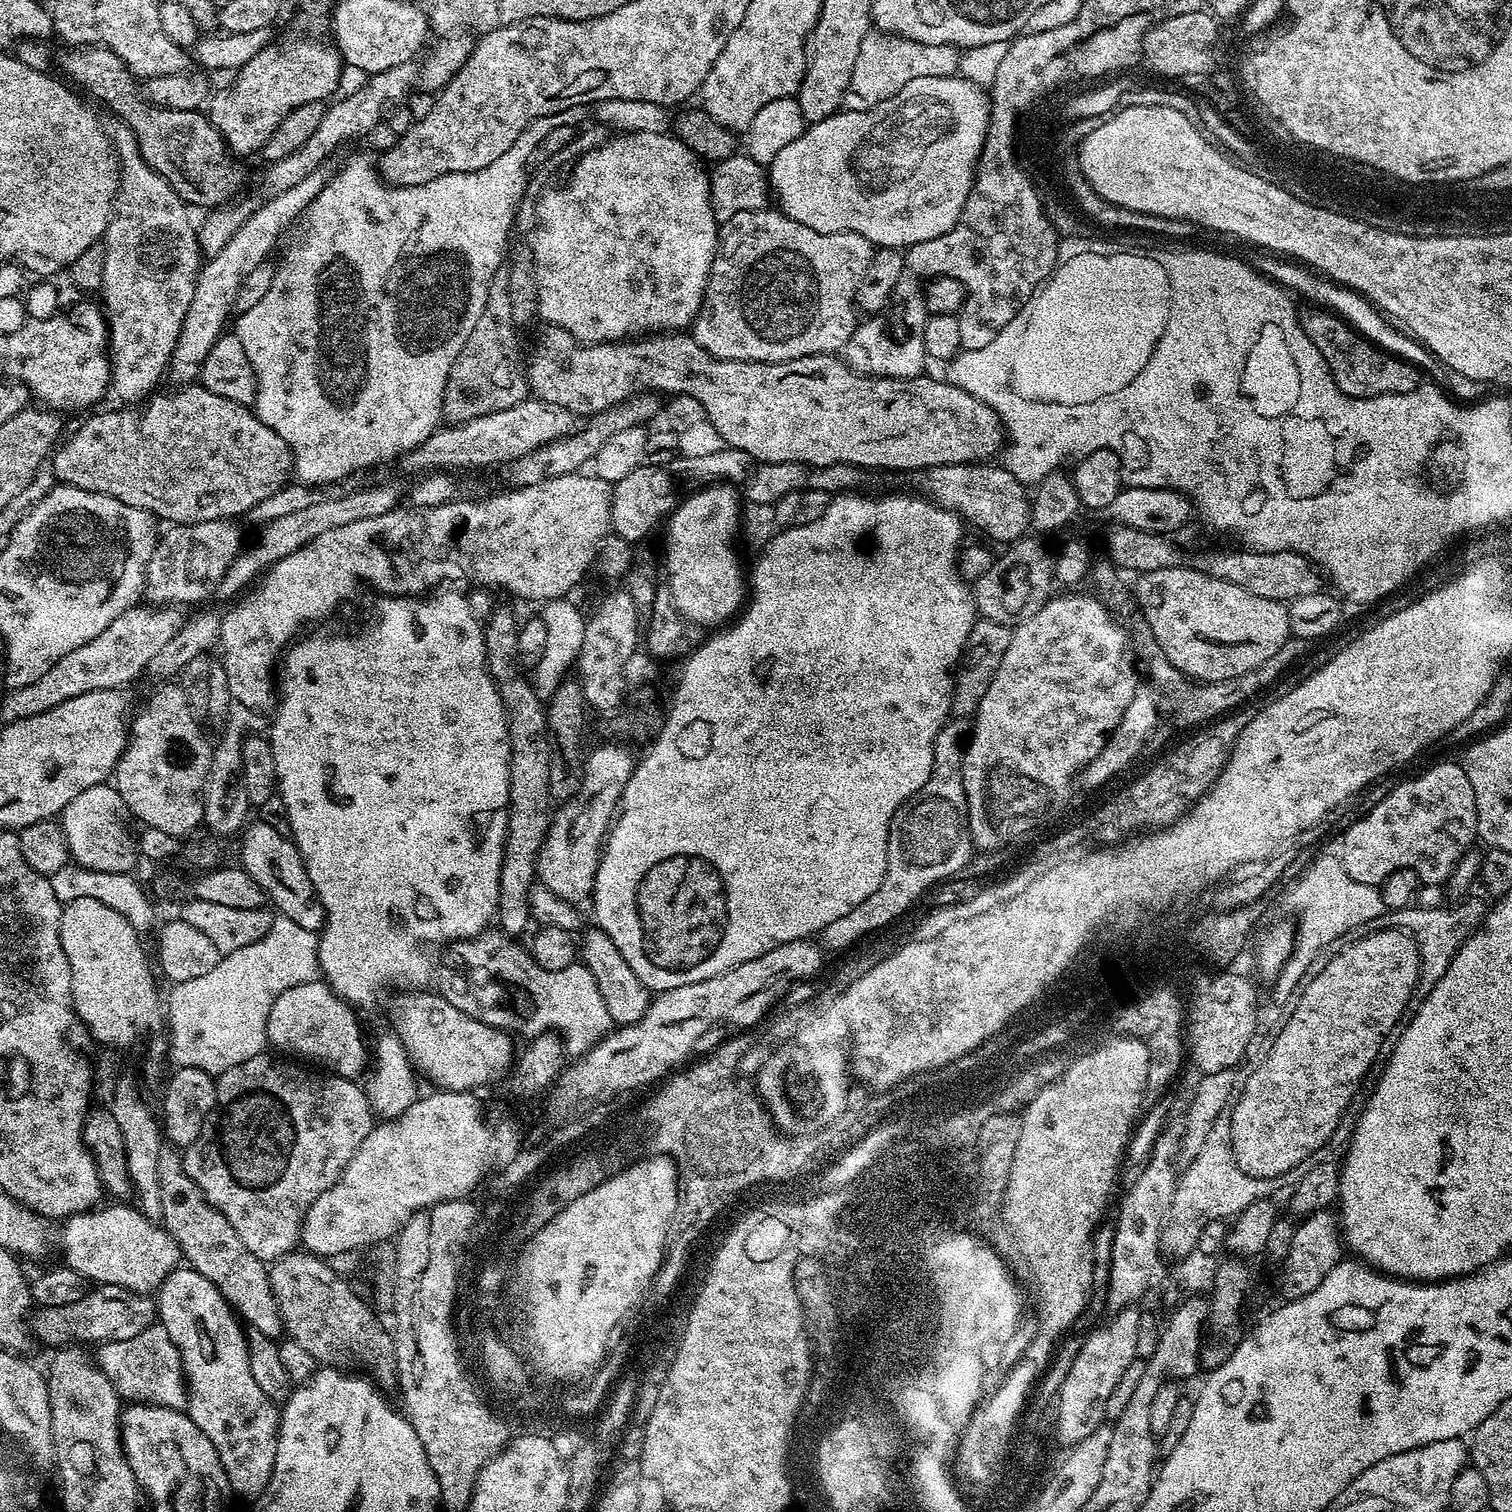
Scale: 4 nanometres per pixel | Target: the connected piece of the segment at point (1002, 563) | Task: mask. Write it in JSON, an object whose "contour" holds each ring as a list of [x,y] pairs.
{"contour":[[[1028,534],[1015,541],[1005,551],[1009,552],[1005,556],[997,555],[990,570],[986,570],[986,574],[971,585],[977,617],[1013,629],[1017,624],[1026,622],[1030,614],[1038,614],[1038,610],[1042,610],[1054,592],[1056,557],[1053,549],[1048,549],[1040,540],[1043,539]]]}

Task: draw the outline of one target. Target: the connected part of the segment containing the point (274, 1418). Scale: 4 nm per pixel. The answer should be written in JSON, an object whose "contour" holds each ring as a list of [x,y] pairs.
{"contour":[[[187,1266],[176,1268],[160,1283],[155,1301],[158,1323],[166,1330],[166,1334],[170,1334],[170,1342],[174,1342],[184,1367],[184,1379],[188,1386],[188,1417],[194,1426],[198,1426],[198,1430],[202,1430],[202,1434],[206,1434],[206,1438],[210,1438],[210,1442],[214,1442],[214,1450],[218,1450],[228,1486],[233,1493],[237,1497],[259,1498],[274,1470],[280,1414],[277,1405],[266,1394],[262,1394],[254,1382],[254,1374],[250,1374],[248,1337],[241,1321],[222,1298],[214,1282],[210,1282],[210,1278],[202,1278],[202,1274]]]}

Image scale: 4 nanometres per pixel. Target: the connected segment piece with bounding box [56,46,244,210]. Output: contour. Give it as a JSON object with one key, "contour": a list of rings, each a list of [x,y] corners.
{"contour":[[[64,46],[61,49],[56,60],[69,76],[67,79],[73,85],[81,84],[109,108],[107,111],[111,115],[119,116],[126,126],[130,126],[142,158],[157,174],[166,178],[185,204],[193,209],[211,210],[235,201],[241,195],[244,168],[240,164],[243,163],[228,151],[220,132],[203,111],[166,110],[149,102],[143,95],[140,97],[141,81],[109,48]]]}

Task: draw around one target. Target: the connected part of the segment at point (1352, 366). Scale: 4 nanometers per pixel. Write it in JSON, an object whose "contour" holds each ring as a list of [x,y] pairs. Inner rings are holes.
{"contour":[[[1308,306],[1300,316],[1302,330],[1306,330],[1306,338],[1318,346],[1318,354],[1326,358],[1326,366],[1330,366],[1330,374],[1342,390],[1344,396],[1354,398],[1374,398],[1375,396],[1393,396],[1406,394],[1420,387],[1421,373],[1415,364],[1392,355],[1383,348],[1375,346],[1366,337],[1361,336],[1351,324],[1340,315],[1325,307]]]}

